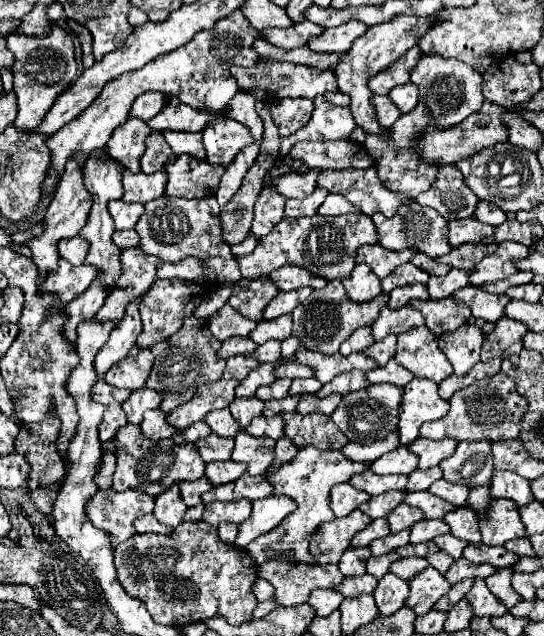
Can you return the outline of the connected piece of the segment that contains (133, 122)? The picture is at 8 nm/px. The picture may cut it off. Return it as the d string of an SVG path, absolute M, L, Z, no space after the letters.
M129 117L123 125L119 125L109 143L107 143L107 153L113 161L123 165L131 173L139 173L139 157L145 153L145 139L153 129L135 117Z

